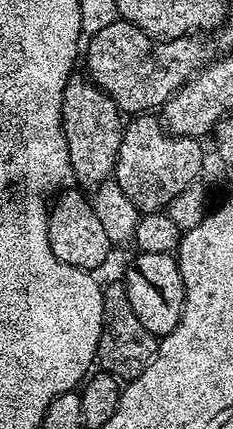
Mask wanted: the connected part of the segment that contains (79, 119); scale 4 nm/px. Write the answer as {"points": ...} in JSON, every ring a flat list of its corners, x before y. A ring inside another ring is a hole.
{"points":[[72,77,66,82,62,98,62,128,68,141,73,178,78,178,82,183,97,185,107,182,113,176,116,157,120,153,124,115,112,97,105,95,89,78,78,78]]}

